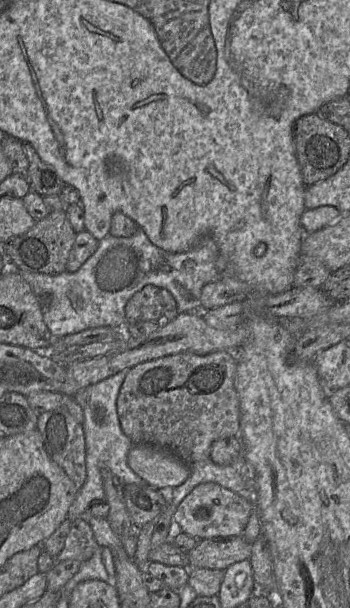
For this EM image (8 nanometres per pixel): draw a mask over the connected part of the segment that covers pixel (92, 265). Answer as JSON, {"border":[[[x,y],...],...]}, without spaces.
{"border":[[[138,226],[137,231],[129,237],[115,237],[109,234],[107,237],[100,240],[96,251],[76,272],[64,271],[57,275],[49,275],[44,273],[22,271],[18,269],[16,271],[30,285],[34,294],[41,301],[43,319],[51,335],[53,336],[54,339],[60,339],[60,338],[63,338],[64,336],[79,333],[81,331],[84,331],[90,328],[97,328],[97,327],[124,328],[124,326],[126,325],[125,306],[127,302],[136,292],[140,291],[144,286],[148,284],[155,285],[159,287],[160,289],[167,289],[168,291],[170,291],[177,303],[178,314],[186,313],[186,312],[201,311],[200,297],[201,297],[202,288],[206,284],[211,282],[216,282],[221,278],[221,272],[218,268],[218,259],[219,259],[219,248],[215,240],[210,235],[206,235],[202,237],[192,248],[190,248],[189,250],[185,252],[170,253],[154,245],[149,240],[144,230]]]}

